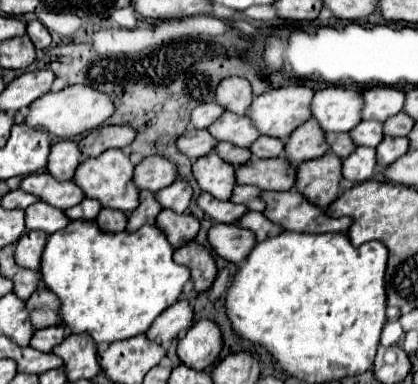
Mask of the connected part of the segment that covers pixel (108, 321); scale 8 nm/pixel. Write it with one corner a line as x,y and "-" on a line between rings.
72,221
66,229
48,237
40,273
46,287
62,301
60,315
72,333
86,331
92,335
96,345
110,345
114,341
146,333
154,319
178,301
186,281
190,279
190,269
178,265
172,255
174,247
156,225
144,225
134,233
104,233
96,227
96,221

